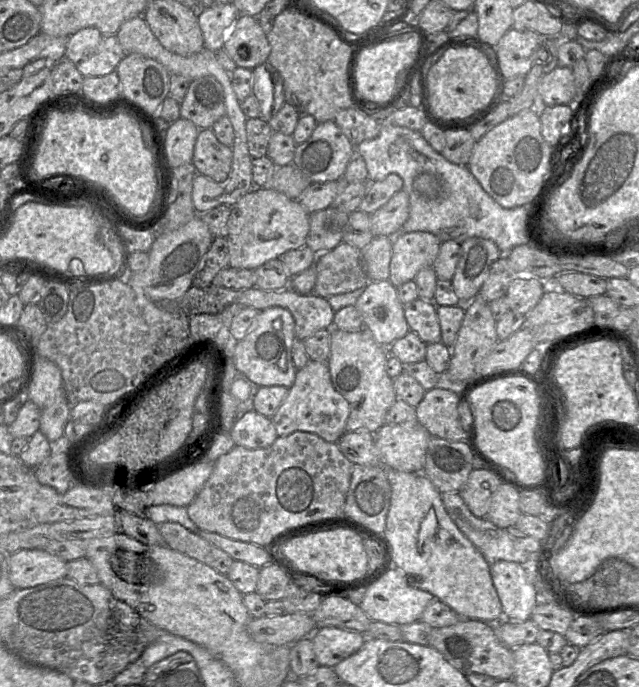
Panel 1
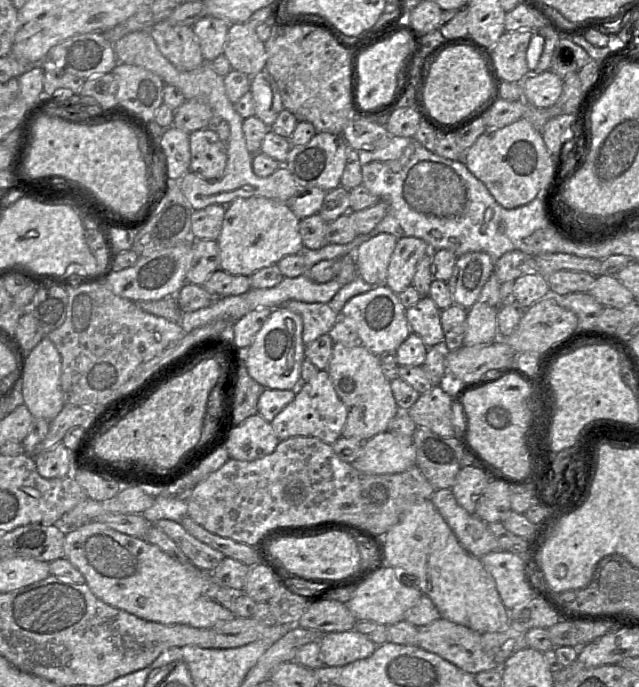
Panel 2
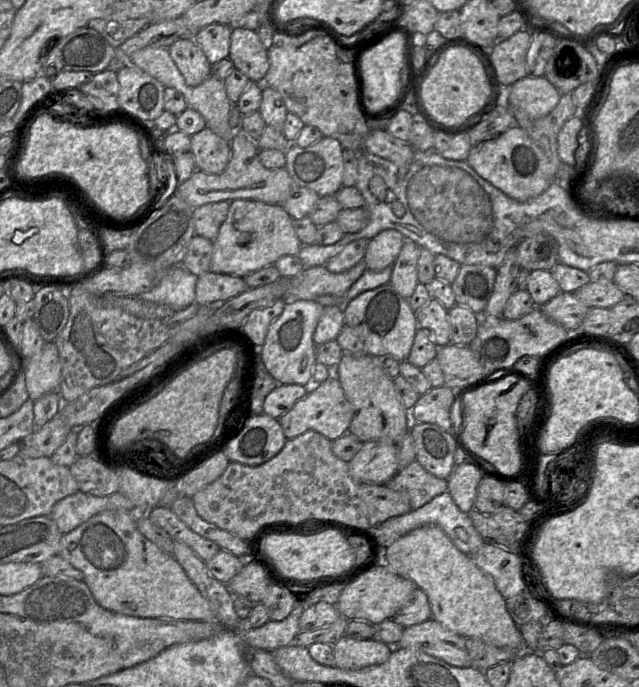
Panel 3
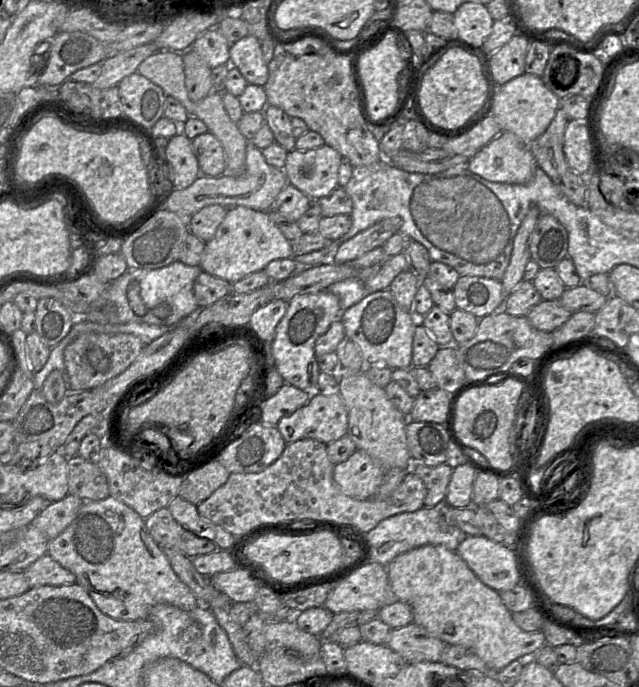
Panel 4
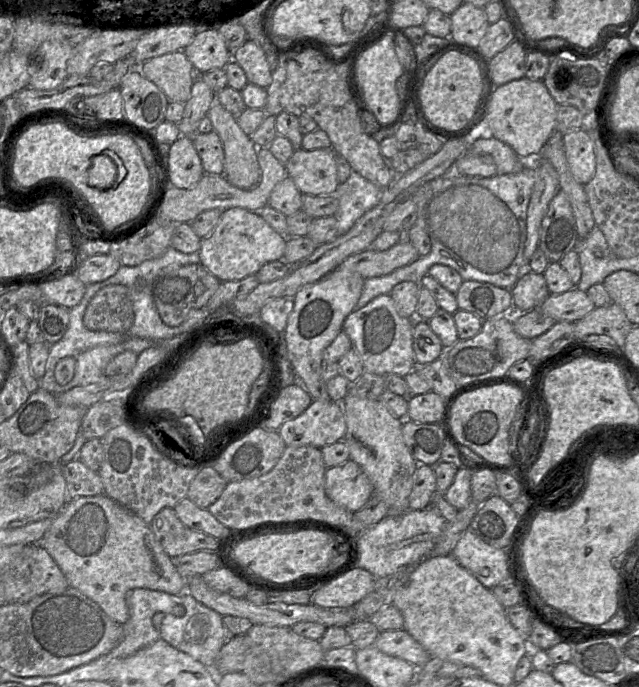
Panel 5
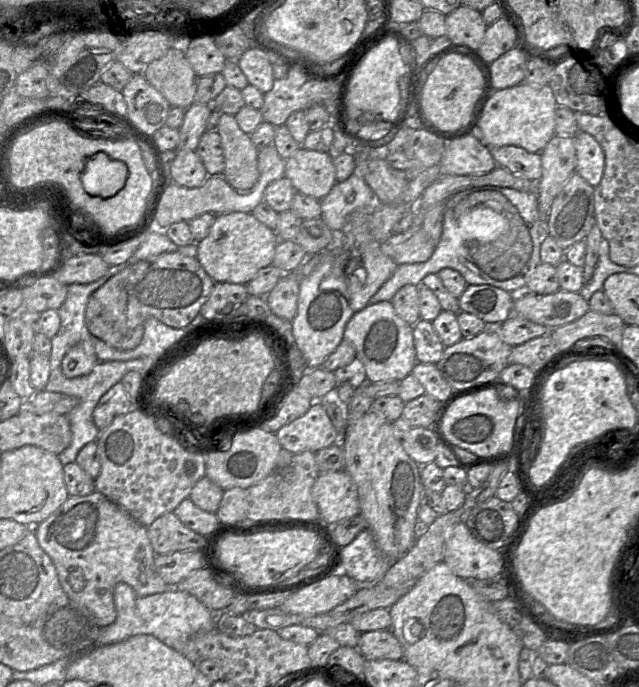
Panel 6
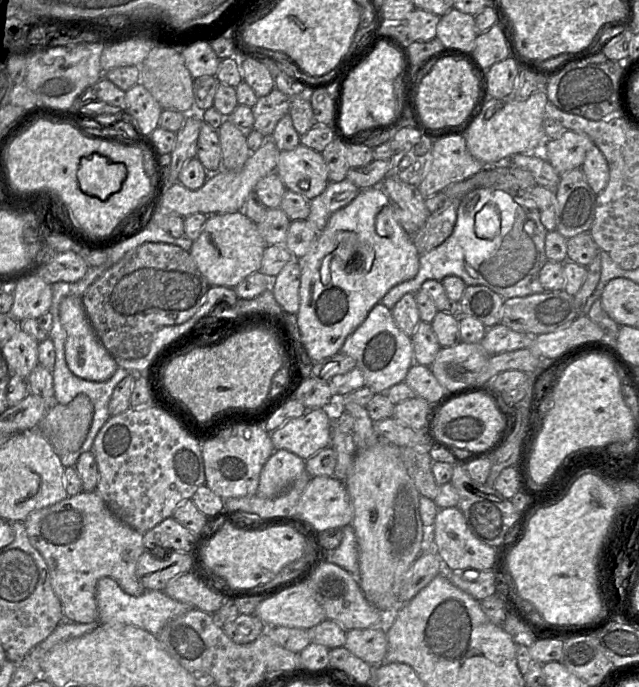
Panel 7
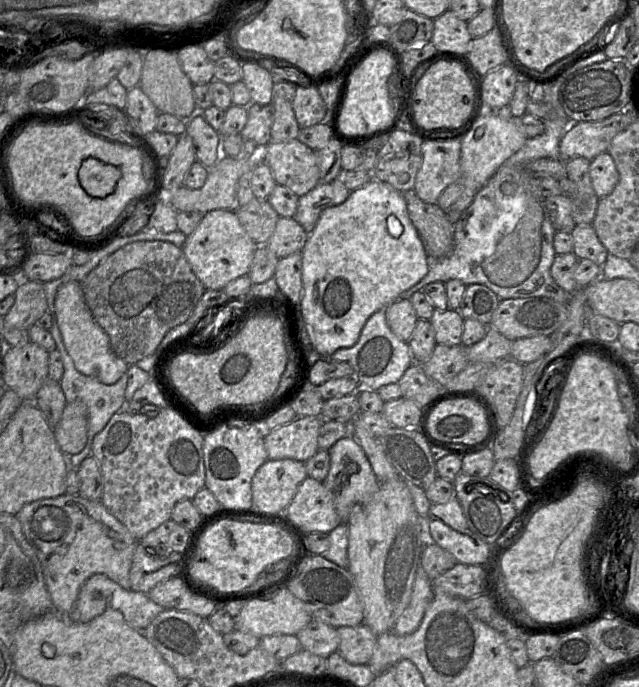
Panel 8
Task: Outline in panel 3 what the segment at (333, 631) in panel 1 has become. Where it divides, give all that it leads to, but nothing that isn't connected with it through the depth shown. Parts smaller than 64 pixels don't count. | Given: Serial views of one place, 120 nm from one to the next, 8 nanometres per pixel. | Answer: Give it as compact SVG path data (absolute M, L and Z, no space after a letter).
M344 635L333 645L334 667L359 670L379 665L388 660L392 649L376 638L356 639Z

